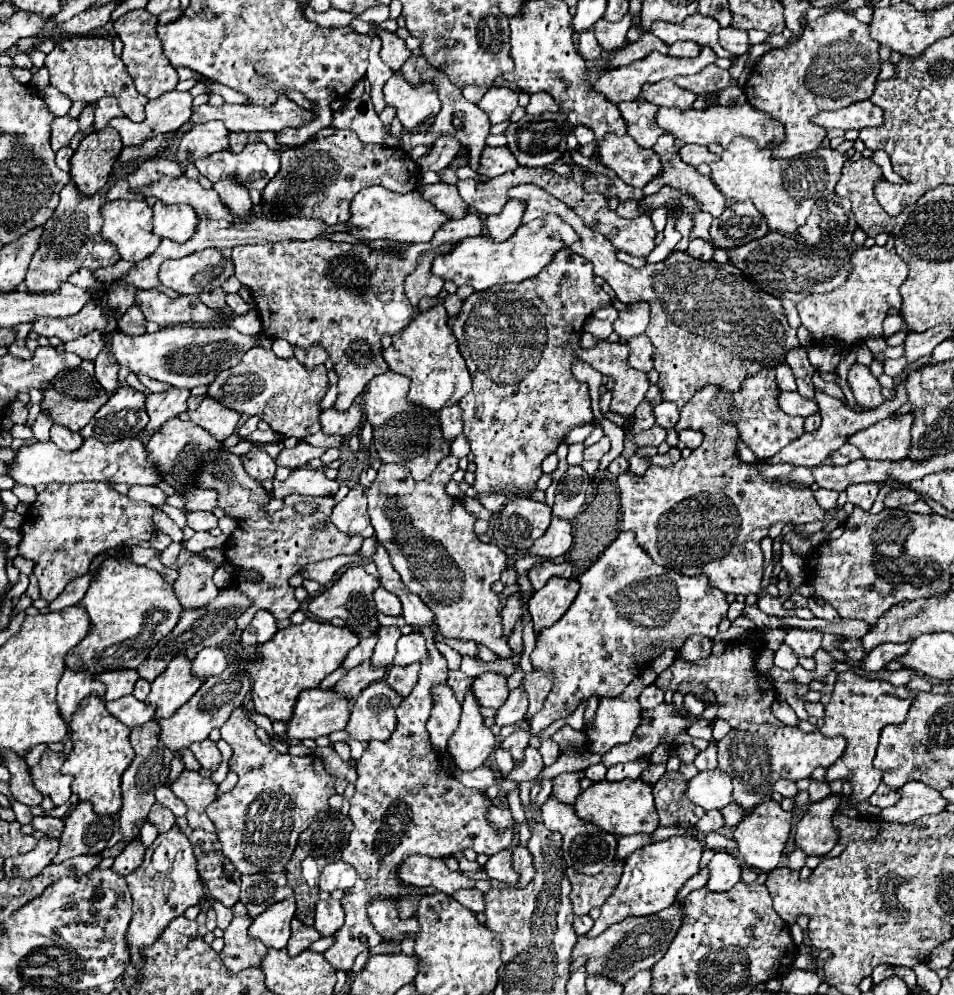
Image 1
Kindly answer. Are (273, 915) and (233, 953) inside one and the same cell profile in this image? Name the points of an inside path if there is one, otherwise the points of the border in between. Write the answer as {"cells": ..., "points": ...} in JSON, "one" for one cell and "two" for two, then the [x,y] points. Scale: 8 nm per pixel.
{"cells":"two","points":[[251,917],[251,924],[248,928],[248,936],[250,938],[253,938],[254,940],[262,942],[262,944],[264,944],[264,946],[268,948]]}

